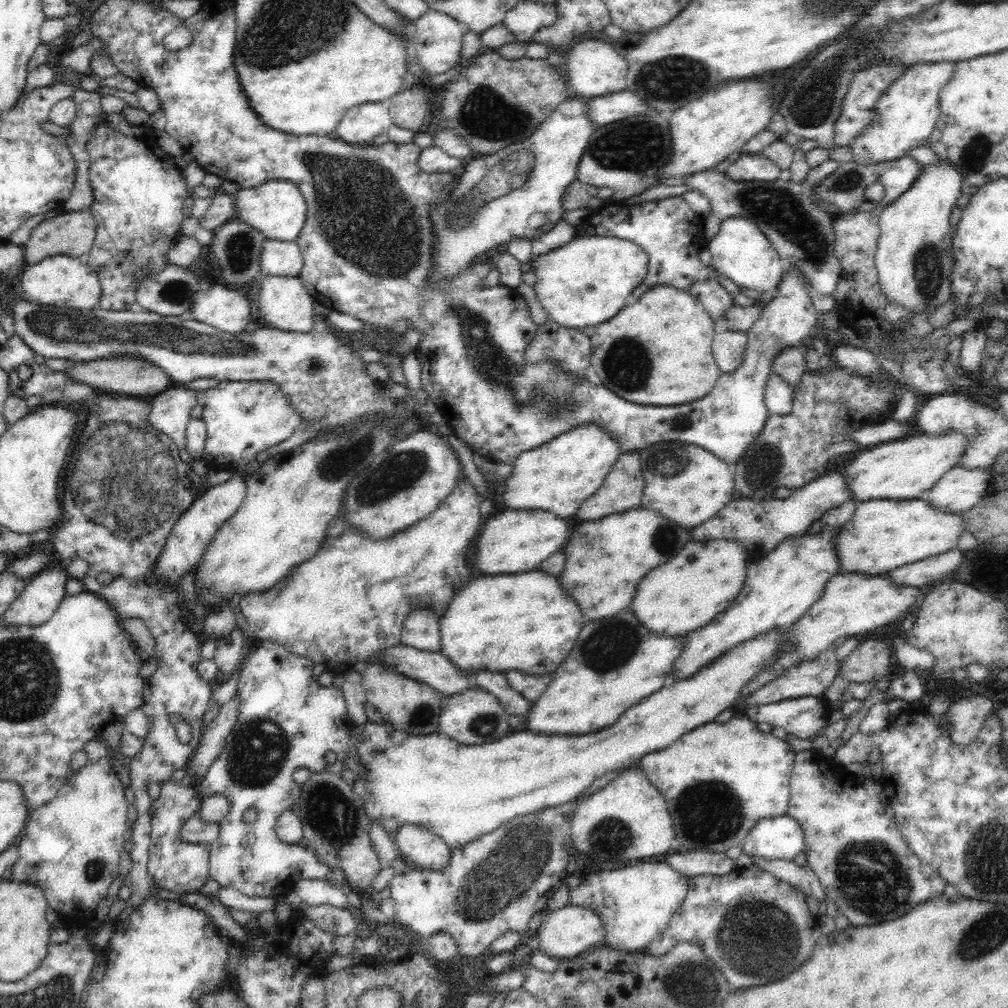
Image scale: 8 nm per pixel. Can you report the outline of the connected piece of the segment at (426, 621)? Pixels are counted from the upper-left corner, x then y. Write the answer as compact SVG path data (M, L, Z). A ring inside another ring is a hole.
M415 608L404 620L401 642L418 650L440 651L440 617L432 608Z

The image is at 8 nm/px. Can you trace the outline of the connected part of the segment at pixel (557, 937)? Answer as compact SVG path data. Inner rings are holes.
M568 903L562 908L549 912L544 926L538 928L539 950L548 956L559 959L569 959L584 953L588 949L603 945L604 931L601 918L591 908L574 906Z

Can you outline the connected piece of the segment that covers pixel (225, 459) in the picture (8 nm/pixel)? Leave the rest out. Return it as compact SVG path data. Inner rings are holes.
M220 381L214 388L197 391L196 399L198 405L202 406L201 419L207 428L202 458L209 469L246 466L259 452L267 451L271 446L284 442L302 421L296 407L288 403L282 389L272 381Z

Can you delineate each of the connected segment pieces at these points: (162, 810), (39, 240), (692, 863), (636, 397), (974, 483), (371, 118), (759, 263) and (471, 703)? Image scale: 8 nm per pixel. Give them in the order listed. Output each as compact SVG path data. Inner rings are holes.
M172 777L160 785L160 796L151 802L152 832L147 871L159 888L177 893L195 892L211 879L208 862L211 845L186 842L180 837L184 822L198 815L201 802L202 796L196 786L183 786Z
M59 211L57 216L45 218L30 233L30 238L24 244L23 251L26 264L36 264L47 256L64 254L72 257L86 258L95 237L97 222L92 214L84 212Z
M688 850L684 854L668 854L666 862L674 870L687 877L702 875L724 875L738 868L736 861L726 853L708 852L706 850Z
M657 284L634 304L624 305L610 320L595 326L590 363L601 384L624 400L655 407L686 404L706 396L721 375L711 348L715 333L715 322L700 301L674 286Z
M956 465L940 476L923 496L936 509L962 514L988 497L991 484L992 473L988 469Z
M391 100L366 103L350 108L338 123L334 134L348 144L368 146L372 140L386 133L392 126Z
M732 216L732 218L723 220L709 242L709 251L711 252L712 270L721 272L738 287L745 286L762 293L776 290L781 282L781 256L758 225L748 218Z
M470 686L461 694L443 696L438 731L447 734L460 744L481 745L494 742L514 732L514 728L510 728L508 717L494 695L480 687Z

